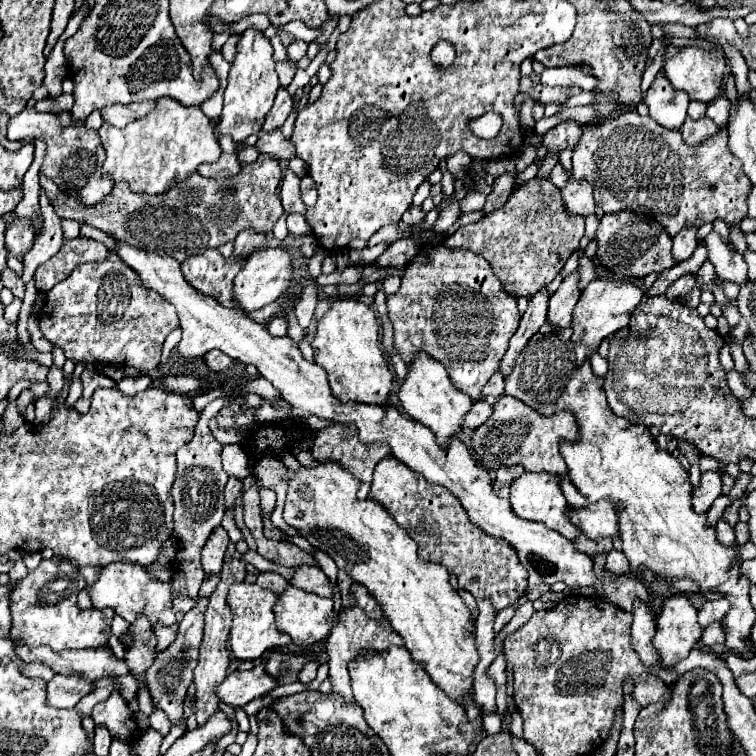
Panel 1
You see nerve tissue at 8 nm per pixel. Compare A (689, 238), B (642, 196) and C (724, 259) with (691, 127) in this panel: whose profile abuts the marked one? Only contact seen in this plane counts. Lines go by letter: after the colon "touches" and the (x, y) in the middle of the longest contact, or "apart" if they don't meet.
A: apart
B: touches (698, 143)
C: apart

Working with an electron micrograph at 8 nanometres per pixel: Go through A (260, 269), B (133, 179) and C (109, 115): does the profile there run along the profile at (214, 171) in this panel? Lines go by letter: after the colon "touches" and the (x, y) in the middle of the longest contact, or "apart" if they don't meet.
A: apart
B: touches (217, 158)
C: apart

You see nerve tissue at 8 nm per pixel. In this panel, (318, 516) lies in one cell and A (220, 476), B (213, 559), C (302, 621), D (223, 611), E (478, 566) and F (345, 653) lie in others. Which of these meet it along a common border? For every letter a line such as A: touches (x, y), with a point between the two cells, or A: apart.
A: apart
B: apart
C: apart
D: apart
E: touches (409, 536)
F: touches (382, 610)

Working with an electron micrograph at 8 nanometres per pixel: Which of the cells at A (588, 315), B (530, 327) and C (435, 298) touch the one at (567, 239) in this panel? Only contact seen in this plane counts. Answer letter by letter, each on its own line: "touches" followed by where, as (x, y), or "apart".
A: apart
B: touches (537, 292)
C: touches (487, 263)

